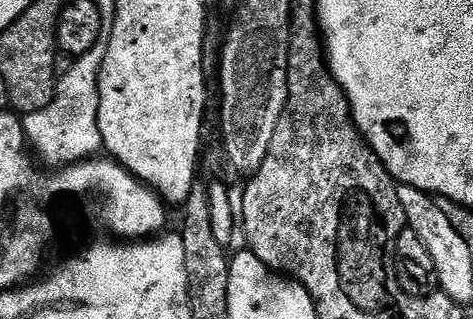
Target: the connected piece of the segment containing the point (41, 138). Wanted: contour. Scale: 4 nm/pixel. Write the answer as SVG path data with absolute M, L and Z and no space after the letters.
M101 41L94 45L94 49L90 49L90 53L79 56L73 62L70 73L59 76L56 96L50 101L50 105L46 105L46 109L36 111L32 115L23 116L27 146L37 156L40 154L48 162L45 164L49 168L83 163L85 159L93 158L101 150L98 129L98 77L107 48L107 42Z

